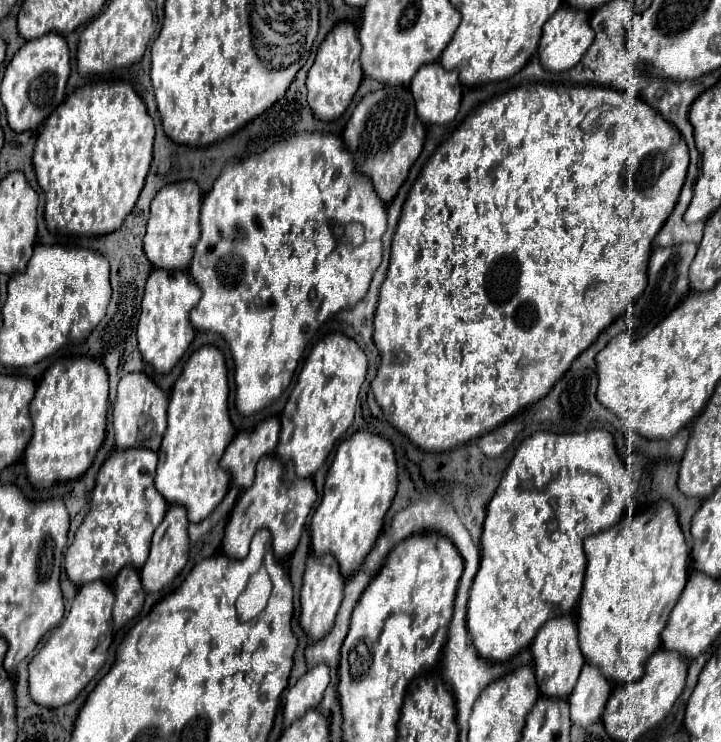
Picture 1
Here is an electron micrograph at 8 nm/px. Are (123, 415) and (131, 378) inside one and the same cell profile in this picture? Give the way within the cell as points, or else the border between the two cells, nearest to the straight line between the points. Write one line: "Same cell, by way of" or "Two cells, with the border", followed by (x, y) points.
Same cell, by way of (131, 410)

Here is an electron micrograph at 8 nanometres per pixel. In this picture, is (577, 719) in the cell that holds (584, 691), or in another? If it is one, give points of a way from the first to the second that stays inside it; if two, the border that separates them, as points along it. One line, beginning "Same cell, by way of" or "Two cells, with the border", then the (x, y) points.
Same cell, by way of (582, 705)

